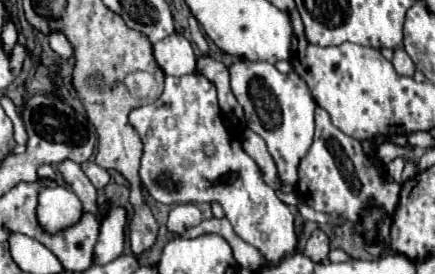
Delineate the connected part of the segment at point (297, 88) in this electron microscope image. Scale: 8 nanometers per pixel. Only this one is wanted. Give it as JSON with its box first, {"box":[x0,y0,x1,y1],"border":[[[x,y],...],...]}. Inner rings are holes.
{"box":[230,60,316,192],"border":[[[238,60],[230,66],[232,92],[238,104],[244,108],[246,126],[264,138],[268,152],[272,154],[282,192],[294,192],[298,182],[298,164],[306,156],[314,134],[314,108],[316,102],[306,82],[296,74],[282,74],[270,62]]]}

